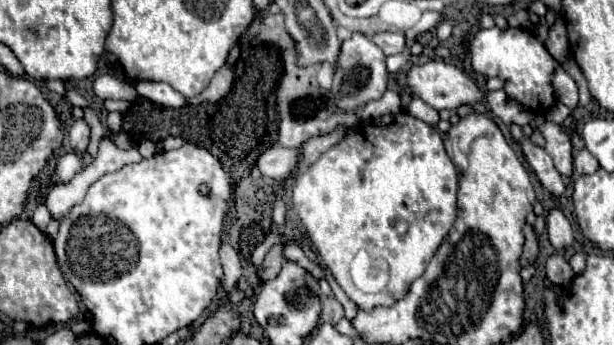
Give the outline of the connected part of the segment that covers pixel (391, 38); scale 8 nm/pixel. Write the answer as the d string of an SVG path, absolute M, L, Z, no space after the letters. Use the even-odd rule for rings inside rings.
M375 33L373 43L385 53L385 55L395 55L401 53L405 47L405 35L403 33Z

